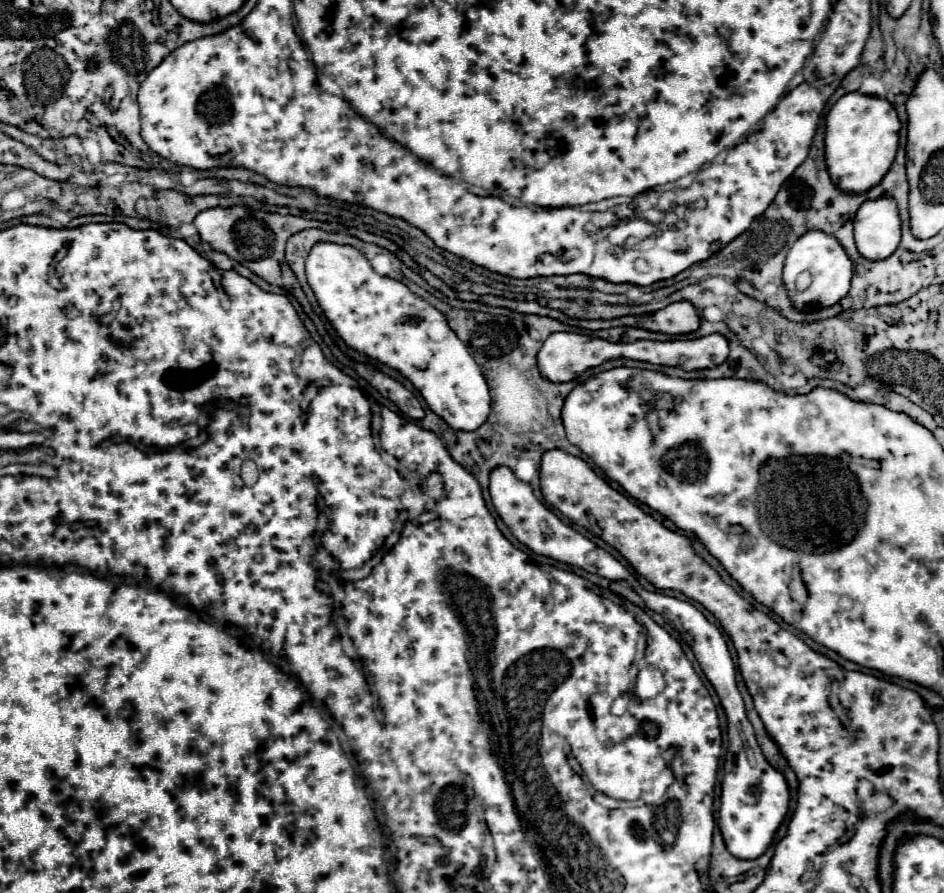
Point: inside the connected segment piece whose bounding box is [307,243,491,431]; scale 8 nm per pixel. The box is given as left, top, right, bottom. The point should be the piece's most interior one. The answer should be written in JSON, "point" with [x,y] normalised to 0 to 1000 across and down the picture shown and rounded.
{"point":[399,354]}

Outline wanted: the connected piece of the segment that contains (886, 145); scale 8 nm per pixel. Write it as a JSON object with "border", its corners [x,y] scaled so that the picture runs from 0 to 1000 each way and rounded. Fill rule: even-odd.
{"border":[[[912,104],[893,106],[874,131],[874,183],[885,209],[912,218],[933,205],[948,178],[952,144],[950,124],[942,113]]]}

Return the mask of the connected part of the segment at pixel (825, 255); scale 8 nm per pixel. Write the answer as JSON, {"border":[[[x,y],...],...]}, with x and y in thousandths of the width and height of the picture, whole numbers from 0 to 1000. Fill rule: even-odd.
{"border":[[[855,259],[851,265],[842,270],[838,281],[834,283],[832,299],[829,299],[829,317],[834,324],[834,330],[844,348],[853,346],[863,346],[863,344],[880,344],[889,339],[897,326],[899,326],[899,315],[904,308],[904,295],[897,288],[895,279],[889,274],[889,270],[880,263],[874,263],[870,259]],[[857,303],[859,306],[859,319],[853,326],[842,324],[842,312],[846,306]]]}

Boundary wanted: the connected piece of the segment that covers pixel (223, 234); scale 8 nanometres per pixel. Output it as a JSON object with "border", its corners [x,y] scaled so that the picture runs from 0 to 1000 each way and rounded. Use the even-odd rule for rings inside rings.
{"border":[[[245,232],[245,234],[219,234],[213,236],[204,252],[209,254],[209,261],[213,265],[213,270],[221,272],[228,281],[234,281],[238,286],[243,286],[243,290],[260,297],[264,303],[268,303],[272,310],[281,312],[283,317],[302,324],[304,328],[308,328],[310,333],[315,333],[323,348],[327,351],[327,339],[323,337],[323,330],[319,326],[319,319],[315,315],[315,310],[308,306],[308,299],[302,292],[302,270],[321,256],[327,254],[340,254],[344,259],[351,259],[351,250],[336,250],[336,247],[323,247],[319,243],[310,243],[310,241],[293,241],[293,239],[281,239],[281,236],[268,236],[262,232]]]}

